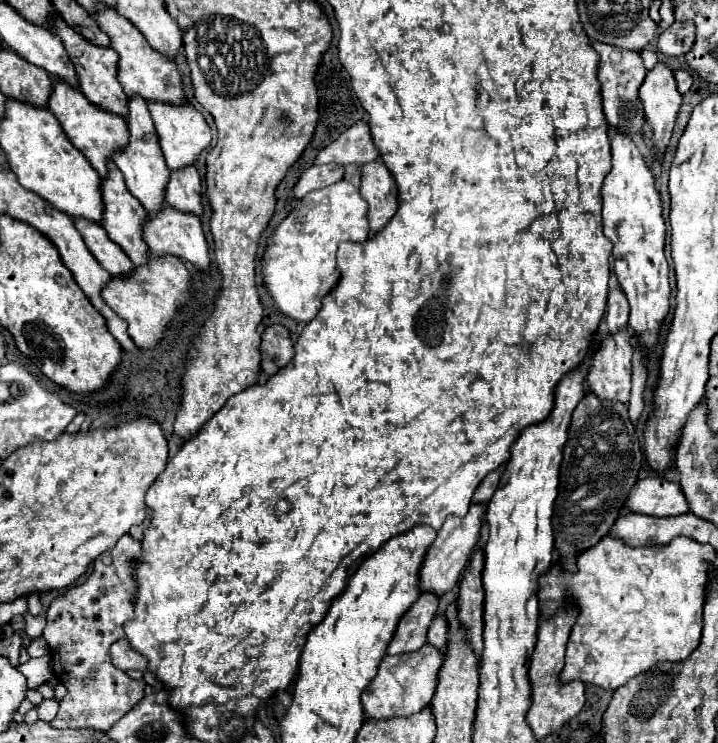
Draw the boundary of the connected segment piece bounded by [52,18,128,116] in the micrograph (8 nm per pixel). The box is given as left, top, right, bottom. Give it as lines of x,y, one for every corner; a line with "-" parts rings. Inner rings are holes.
54,18
52,22
52,30
60,36
72,64
76,66
78,72
78,80
80,80
80,90
82,94
94,104
100,106
102,110
110,112
110,114
126,114
126,94
122,90
122,86
118,86
118,54
112,48
100,48
94,46
90,42
86,42
80,34
76,34
62,18

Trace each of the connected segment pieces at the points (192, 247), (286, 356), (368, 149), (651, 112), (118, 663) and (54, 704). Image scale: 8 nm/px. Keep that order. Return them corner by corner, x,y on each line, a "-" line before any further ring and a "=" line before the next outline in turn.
170,206
162,208
156,216
148,216
148,222
144,226
144,242
150,246
152,256
176,256
190,262
202,272
210,272
210,246
206,242
202,224
194,214
182,214
=
268,326
262,334
260,344
262,354
262,372
266,376
274,376
280,368
284,368
294,358
294,344
284,326
=
356,122
352,128
348,128
338,140
328,144
320,154
316,156
314,164
368,164
378,160
380,152
372,142
370,126
368,122
=
658,62
652,70
648,70
646,80
640,86
640,98
654,132
656,150
664,152
682,104
682,96
676,90
674,74
666,64
=
118,640
110,646
110,660
118,670
146,670
146,658
136,654
128,640
=
44,700
38,706
38,716
44,722
52,722
56,718
56,712
58,712
58,700

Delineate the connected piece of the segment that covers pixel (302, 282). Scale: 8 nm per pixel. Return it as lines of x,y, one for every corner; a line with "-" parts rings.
340,180
304,196
298,202
298,208
280,222
270,236
262,274
272,300
286,316
298,322
310,322
318,314
322,298
340,280
340,270
336,266
338,244
366,242
370,236
366,208
368,204
360,196
360,190
354,184

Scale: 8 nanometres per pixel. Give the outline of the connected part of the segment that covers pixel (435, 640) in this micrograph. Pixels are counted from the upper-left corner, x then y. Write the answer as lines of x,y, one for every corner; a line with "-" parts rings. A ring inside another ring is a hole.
436,616
428,628
428,642
442,650
446,646
446,640
448,640
448,622
444,616

